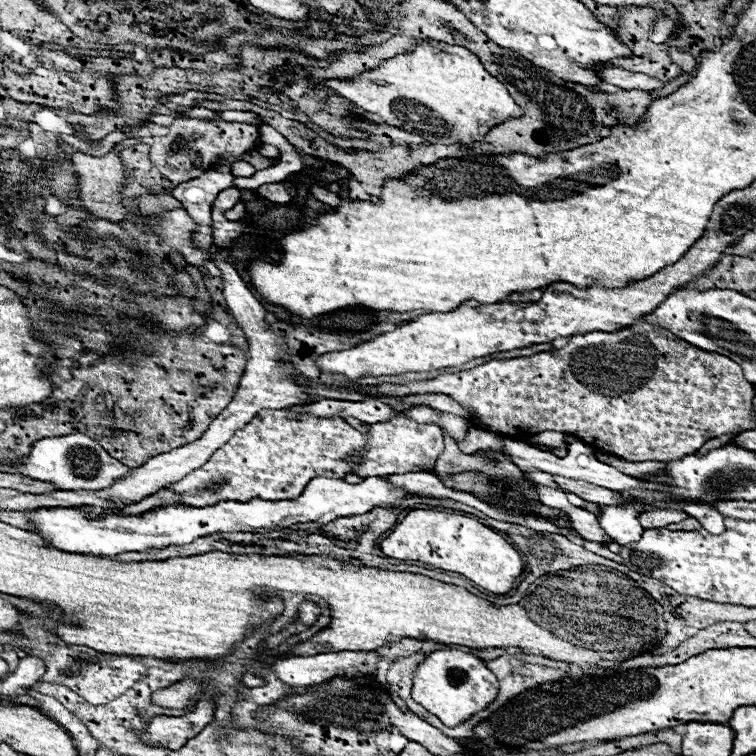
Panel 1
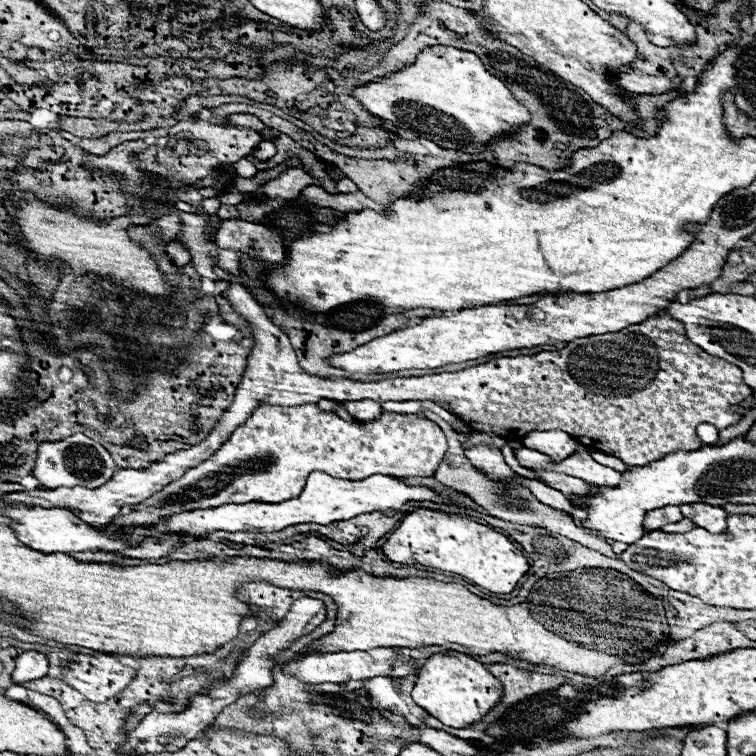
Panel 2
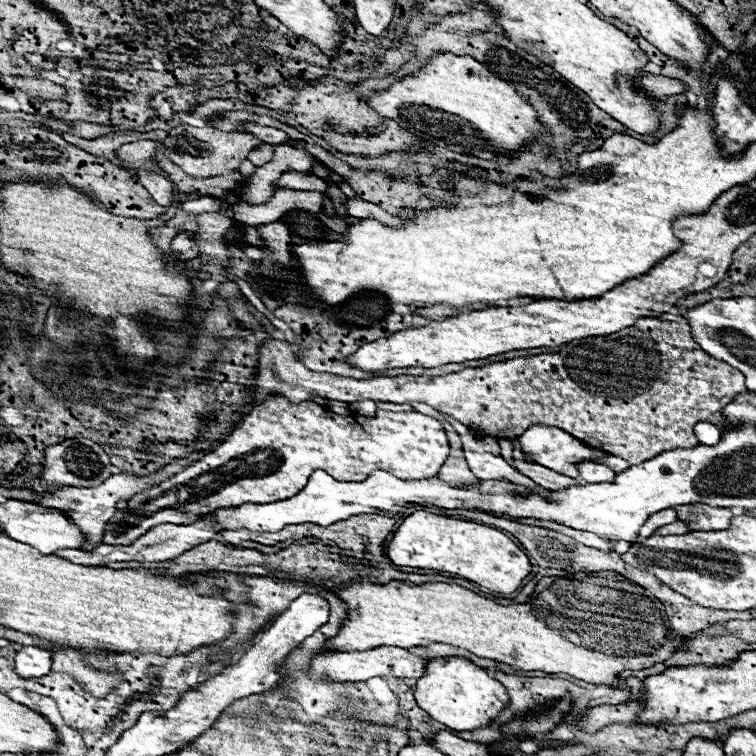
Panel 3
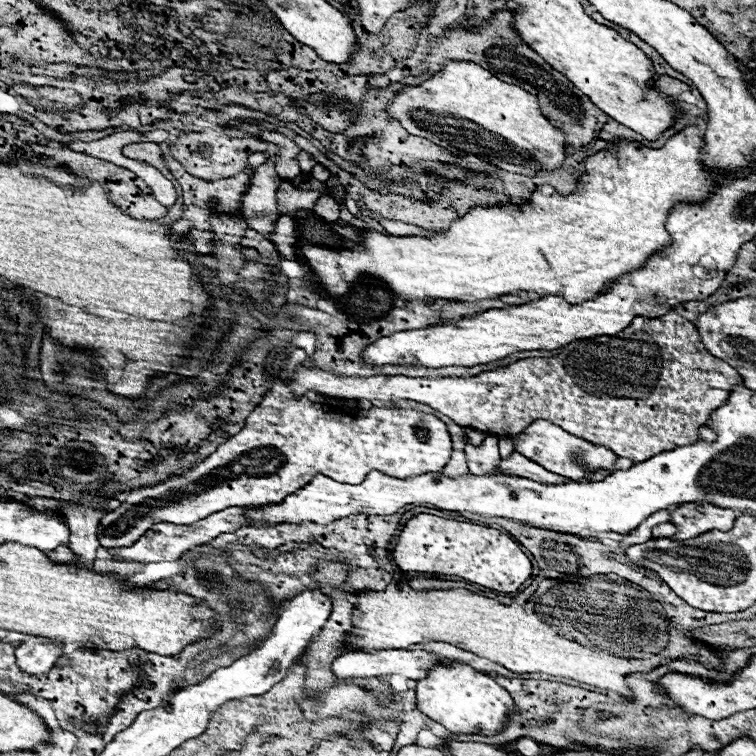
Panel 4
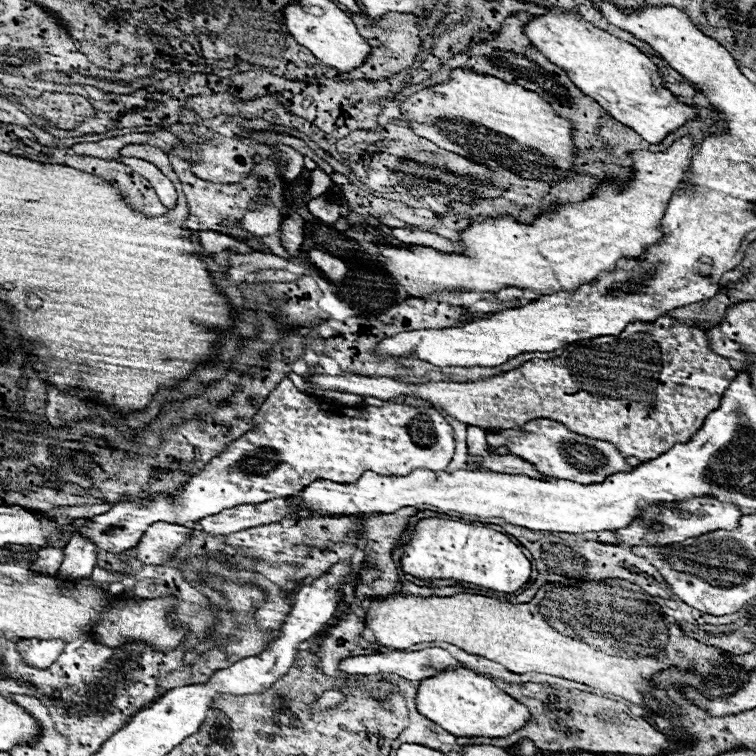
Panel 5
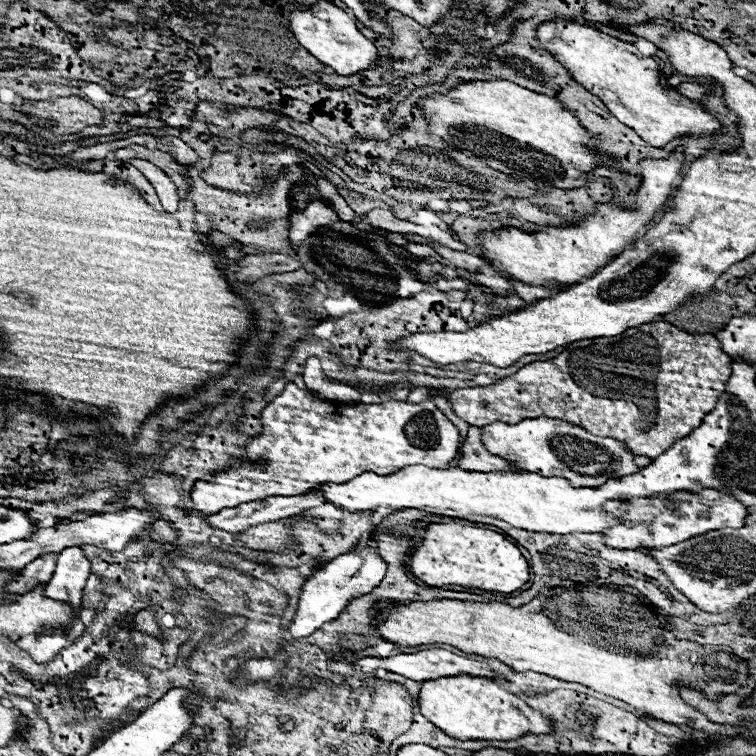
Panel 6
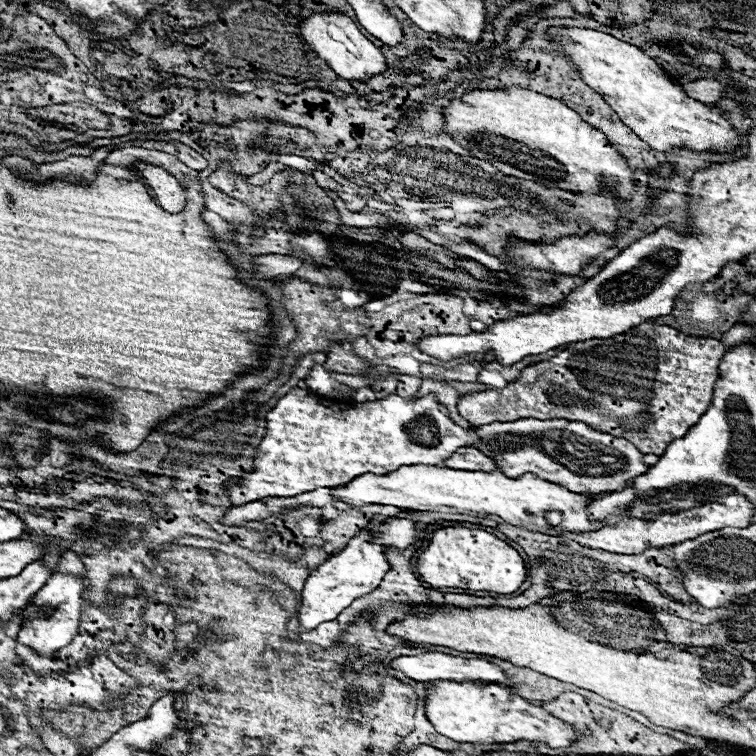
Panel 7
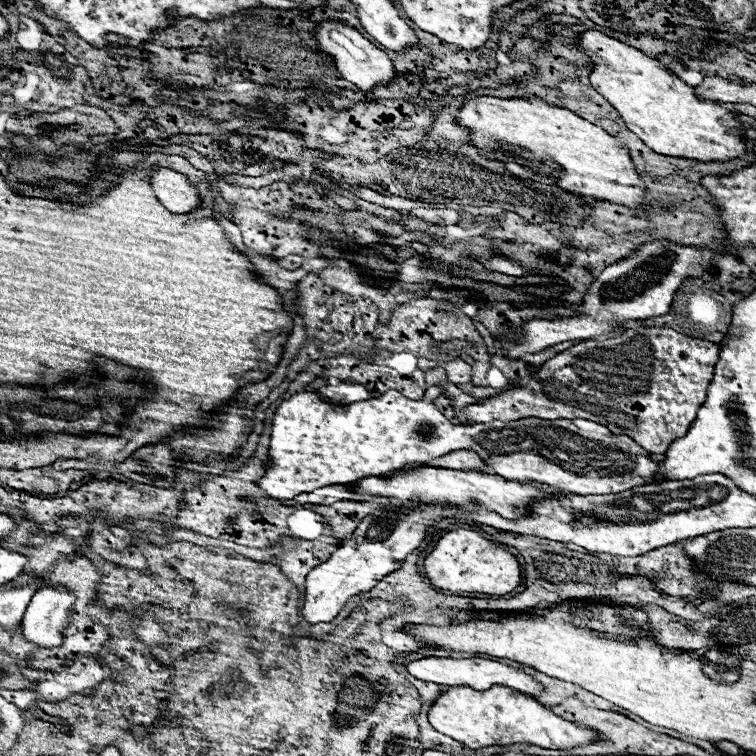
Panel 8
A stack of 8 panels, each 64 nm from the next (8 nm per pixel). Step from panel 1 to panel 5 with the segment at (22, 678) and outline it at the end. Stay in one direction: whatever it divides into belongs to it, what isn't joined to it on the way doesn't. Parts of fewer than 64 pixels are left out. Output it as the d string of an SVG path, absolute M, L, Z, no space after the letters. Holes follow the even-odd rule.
M26 638L26 640L20 640L16 646L28 664L44 670L46 666L52 666L52 662L56 662L56 658L60 656L60 650L64 650L66 642L58 640L58 638L50 638L50 640Z

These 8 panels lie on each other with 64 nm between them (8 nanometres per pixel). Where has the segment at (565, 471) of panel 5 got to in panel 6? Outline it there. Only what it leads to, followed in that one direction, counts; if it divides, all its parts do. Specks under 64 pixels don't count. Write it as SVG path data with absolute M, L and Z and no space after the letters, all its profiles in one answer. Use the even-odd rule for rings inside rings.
M530 418L512 426L494 422L492 426L480 428L480 432L482 444L490 454L508 460L518 470L524 468L526 472L536 472L548 478L566 478L574 488L600 488L608 478L614 480L640 470L626 444L614 438L594 436L580 426L556 418Z

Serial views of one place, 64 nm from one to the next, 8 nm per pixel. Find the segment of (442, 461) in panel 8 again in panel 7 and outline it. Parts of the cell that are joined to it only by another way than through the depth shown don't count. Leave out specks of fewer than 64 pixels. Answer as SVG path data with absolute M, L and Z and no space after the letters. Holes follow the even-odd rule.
M464 446L456 450L450 458L444 460L446 468L456 468L456 470L480 470L480 472L492 472L496 470L496 464L492 464L492 458L480 454L474 446Z

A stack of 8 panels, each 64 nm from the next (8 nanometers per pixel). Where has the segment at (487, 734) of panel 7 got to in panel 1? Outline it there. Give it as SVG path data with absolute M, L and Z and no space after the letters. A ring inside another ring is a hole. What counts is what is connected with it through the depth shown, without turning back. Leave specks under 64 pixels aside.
M454 648L436 650L426 656L426 660L414 672L412 698L422 704L430 714L438 716L442 724L454 728L470 720L476 712L484 710L498 696L498 680L486 668L486 664L474 654L466 654Z

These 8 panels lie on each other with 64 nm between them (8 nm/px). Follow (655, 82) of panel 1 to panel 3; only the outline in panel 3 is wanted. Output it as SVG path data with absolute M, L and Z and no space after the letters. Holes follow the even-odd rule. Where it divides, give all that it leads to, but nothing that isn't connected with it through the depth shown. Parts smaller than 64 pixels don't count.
M646 74L640 80L640 86L644 92L652 92L654 98L676 96L676 94L682 94L686 90L686 84L682 80L668 78L668 76L650 76L650 74Z

